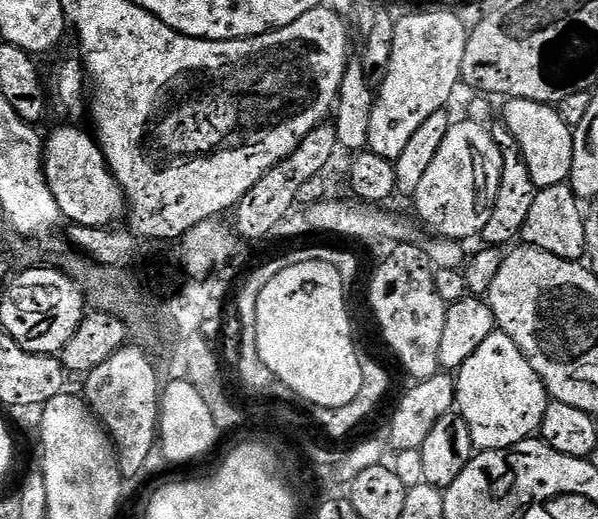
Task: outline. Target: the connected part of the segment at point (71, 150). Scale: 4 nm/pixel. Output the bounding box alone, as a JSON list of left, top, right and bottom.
[43,125,126,229]

